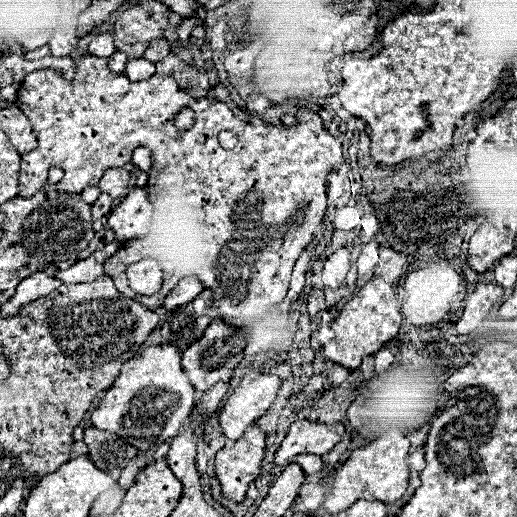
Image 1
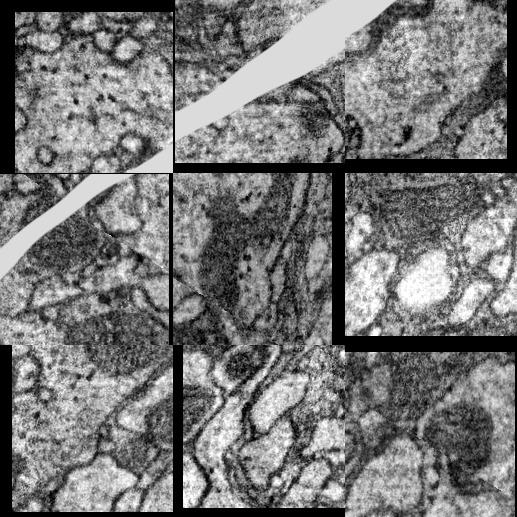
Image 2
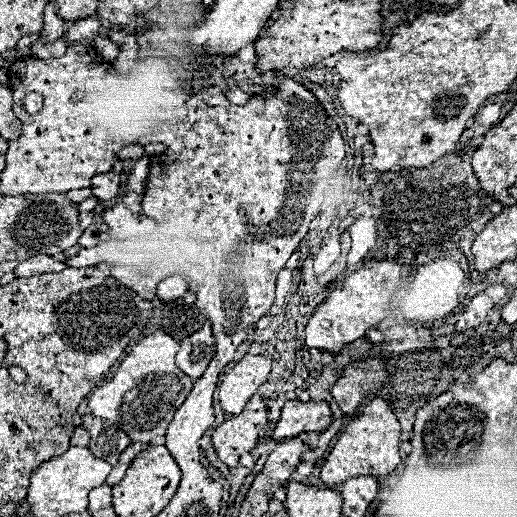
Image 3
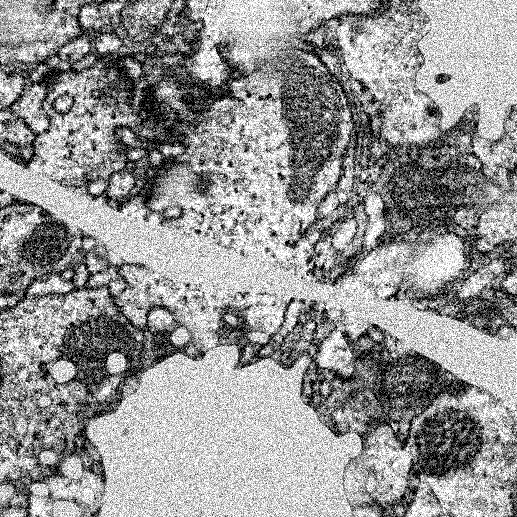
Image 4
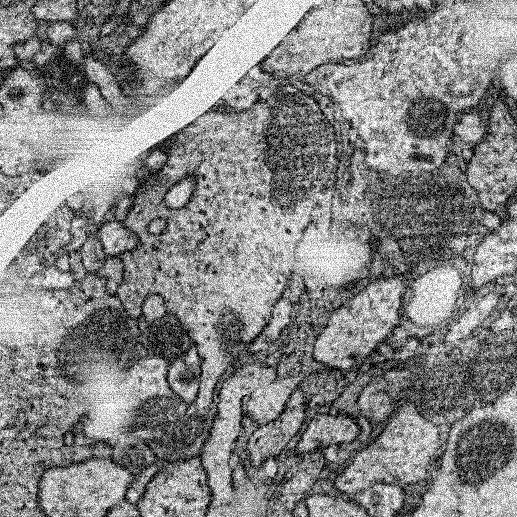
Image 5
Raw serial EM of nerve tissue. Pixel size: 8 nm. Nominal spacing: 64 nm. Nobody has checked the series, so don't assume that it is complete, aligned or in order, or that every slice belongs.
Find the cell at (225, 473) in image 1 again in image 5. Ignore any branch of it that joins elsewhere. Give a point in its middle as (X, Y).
(268, 440)

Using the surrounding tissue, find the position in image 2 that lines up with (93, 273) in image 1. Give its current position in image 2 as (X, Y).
(108, 284)

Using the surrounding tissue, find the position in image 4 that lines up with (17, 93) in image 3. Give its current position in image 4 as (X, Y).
(47, 96)

